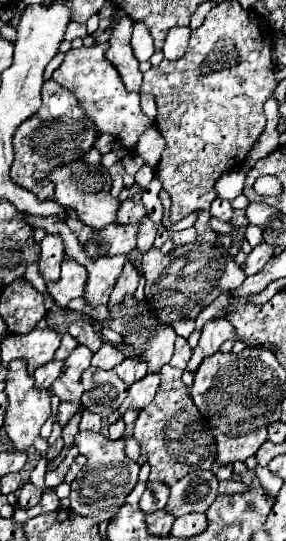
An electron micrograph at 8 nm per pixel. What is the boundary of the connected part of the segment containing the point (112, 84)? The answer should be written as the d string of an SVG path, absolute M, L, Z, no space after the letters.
M94 42L92 46L70 48L64 54L64 62L54 70L52 80L62 88L76 94L80 108L84 108L86 118L96 126L100 134L110 134L114 140L128 152L136 150L138 138L142 132L152 128L150 118L140 108L140 94L128 92L116 72L116 68L106 60L104 52L108 50L108 42Z

